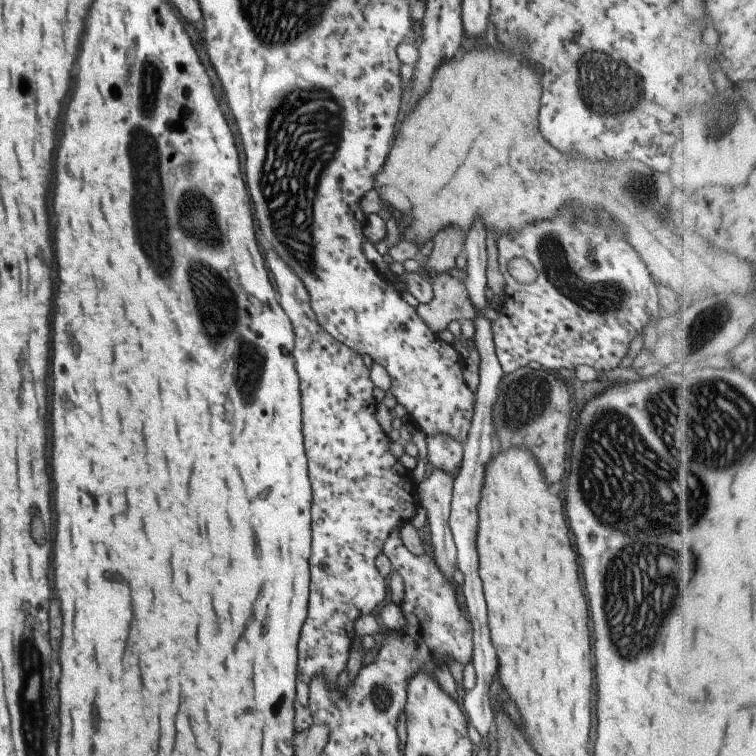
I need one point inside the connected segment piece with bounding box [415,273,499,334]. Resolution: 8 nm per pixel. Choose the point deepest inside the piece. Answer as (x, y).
(450, 301)

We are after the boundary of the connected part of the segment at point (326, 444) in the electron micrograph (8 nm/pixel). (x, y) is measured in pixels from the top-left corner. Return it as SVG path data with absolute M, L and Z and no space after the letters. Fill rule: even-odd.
M267 250L265 252L265 264L269 274L273 276L275 282L276 297L278 298L279 306L285 311L287 318L290 320L292 331L294 332L294 345L292 348L292 357L294 367L298 376L298 387L300 390L300 419L301 419L301 434L304 446L304 453L307 456L308 479L311 486L310 494L310 555L308 558L308 567L310 572L310 585L308 594L308 611L307 618L303 622L301 634L299 634L299 642L297 642L297 694L295 694L294 706L294 732L301 733L307 727L312 725L312 718L308 707L308 684L313 677L321 677L323 680L335 682L337 674L345 668L347 662L348 651L350 644L354 638L354 622L363 615L369 615L373 609L380 608L388 601L387 579L384 579L374 565L378 554L382 552L383 543L386 538L398 530L405 523L409 523L411 518L415 516L415 510L419 508L418 501L418 483L413 478L413 473L409 469L405 469L397 457L391 454L389 445L392 437L383 433L377 420L375 419L375 398L373 397L373 383L369 379L369 369L363 365L360 354L354 350L348 349L342 342L336 341L319 323L316 321L315 313L310 307L310 296L304 284L291 272L291 268L275 254L275 250Z

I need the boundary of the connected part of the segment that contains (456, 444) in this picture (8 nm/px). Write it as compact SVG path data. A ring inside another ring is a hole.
M434 434L426 437L427 466L453 473L454 478L462 461L462 443L444 434Z

